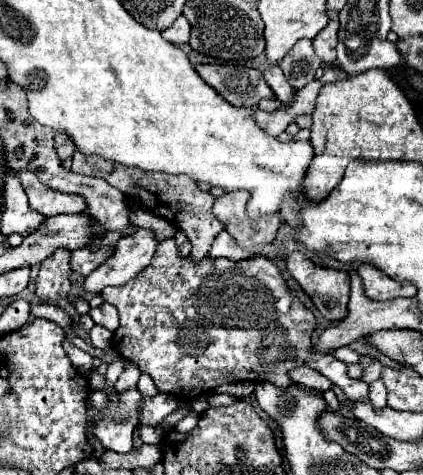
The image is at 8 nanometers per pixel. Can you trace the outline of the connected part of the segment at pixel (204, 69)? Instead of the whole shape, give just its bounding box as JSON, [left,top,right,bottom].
[196,65,276,107]

